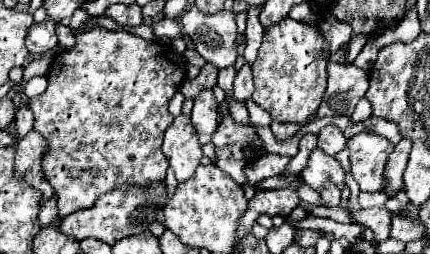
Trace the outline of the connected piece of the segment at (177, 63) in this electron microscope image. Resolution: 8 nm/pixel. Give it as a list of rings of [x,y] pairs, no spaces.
[[[90,21],[88,23],[88,29],[84,33],[78,33],[76,35],[76,47],[62,53],[56,63],[52,65],[50,73],[48,73],[48,89],[30,101],[30,109],[36,117],[34,121],[34,129],[44,135],[48,139],[48,145],[50,145],[50,151],[44,155],[44,161],[42,161],[42,167],[44,167],[44,175],[46,179],[50,181],[50,185],[54,187],[54,191],[58,193],[58,215],[60,217],[66,217],[78,209],[86,209],[86,207],[92,207],[94,201],[98,199],[98,195],[104,195],[120,185],[136,185],[136,187],[148,187],[148,183],[152,181],[164,181],[166,177],[166,169],[168,169],[168,159],[166,155],[162,153],[162,137],[164,137],[164,131],[170,127],[170,123],[174,121],[174,117],[170,115],[168,111],[168,103],[172,99],[172,95],[178,91],[182,79],[186,77],[186,61],[182,55],[178,55],[170,45],[160,45],[160,43],[152,43],[152,41],[146,41],[142,37],[136,37],[132,35],[130,31],[126,29],[106,29],[106,27],[100,27],[96,21]]]

